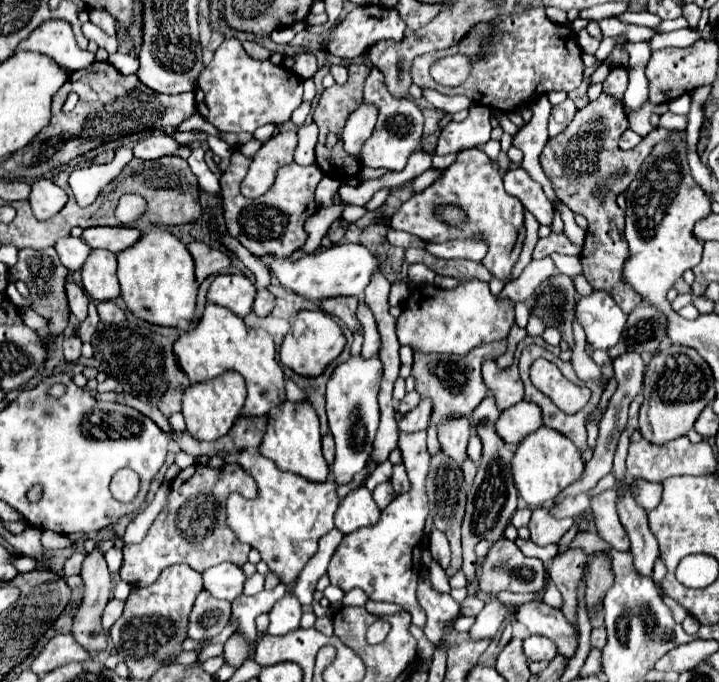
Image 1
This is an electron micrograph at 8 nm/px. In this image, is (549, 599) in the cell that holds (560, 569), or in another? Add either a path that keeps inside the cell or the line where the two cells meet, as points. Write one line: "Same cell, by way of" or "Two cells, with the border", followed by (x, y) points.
Two cells, with the border (547, 578), (550, 578), (552, 580), (552, 583), (557, 587), (557, 590), (559, 590), (559, 592), (562, 594), (562, 599), (564, 602), (562, 611)

